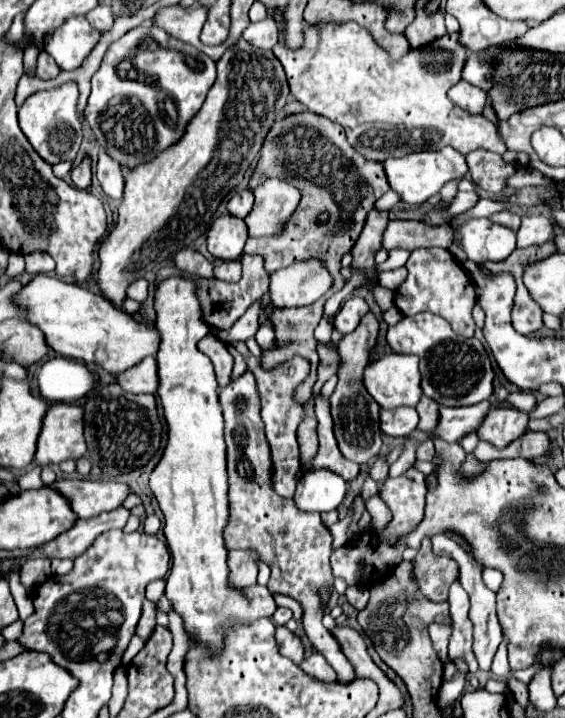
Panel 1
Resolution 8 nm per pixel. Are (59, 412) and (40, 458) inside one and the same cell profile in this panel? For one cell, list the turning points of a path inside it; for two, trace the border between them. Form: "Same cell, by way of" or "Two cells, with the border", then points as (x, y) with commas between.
Same cell, by way of (51, 436)

